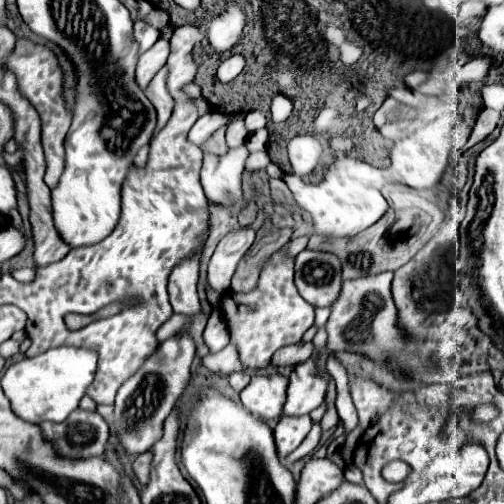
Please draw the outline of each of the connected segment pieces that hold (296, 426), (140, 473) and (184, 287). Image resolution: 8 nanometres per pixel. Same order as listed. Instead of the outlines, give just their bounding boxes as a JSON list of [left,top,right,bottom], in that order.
[[274,415,312,465],[132,451,152,485],[168,255,202,317]]

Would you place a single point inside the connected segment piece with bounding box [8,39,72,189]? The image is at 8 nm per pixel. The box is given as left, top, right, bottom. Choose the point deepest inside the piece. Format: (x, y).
(40, 77)

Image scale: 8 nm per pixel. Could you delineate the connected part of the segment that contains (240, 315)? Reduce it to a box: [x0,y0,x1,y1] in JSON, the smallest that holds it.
[222,253,314,369]

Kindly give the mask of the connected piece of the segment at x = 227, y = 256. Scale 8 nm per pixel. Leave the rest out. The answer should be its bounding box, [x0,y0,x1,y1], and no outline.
[208,227,256,293]

